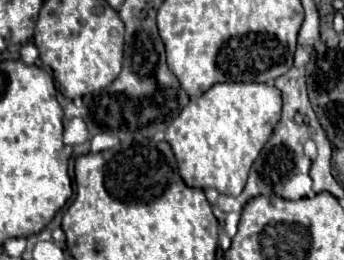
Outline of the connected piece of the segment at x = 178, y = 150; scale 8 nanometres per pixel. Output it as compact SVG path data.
M256 82L214 84L200 98L192 98L166 130L166 142L174 150L182 180L192 188L216 188L220 194L238 196L252 162L280 120L280 110L278 88Z

